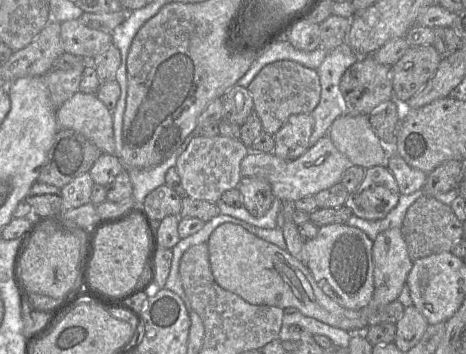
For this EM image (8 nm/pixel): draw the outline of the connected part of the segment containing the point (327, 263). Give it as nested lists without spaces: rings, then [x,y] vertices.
[[[345,224],[319,227],[316,237],[305,241],[307,267],[322,291],[341,306],[359,310],[374,294],[373,240],[362,230]]]

